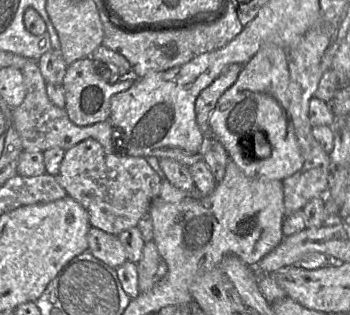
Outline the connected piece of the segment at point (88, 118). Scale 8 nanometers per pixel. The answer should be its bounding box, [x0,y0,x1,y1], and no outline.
[62,58,135,126]

